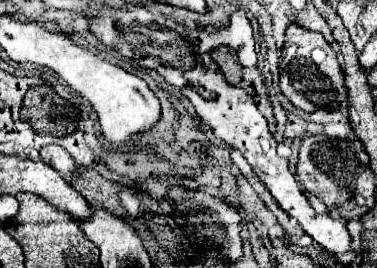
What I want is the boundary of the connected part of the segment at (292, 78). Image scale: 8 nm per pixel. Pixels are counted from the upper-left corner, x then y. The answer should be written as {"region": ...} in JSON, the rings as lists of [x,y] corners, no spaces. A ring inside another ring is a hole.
{"region":[[[290,25],[286,29],[286,41],[280,57],[280,89],[294,107],[306,113],[312,113],[316,109],[334,111],[344,107],[348,101],[344,71],[336,59],[332,45],[320,33],[296,25]]]}

